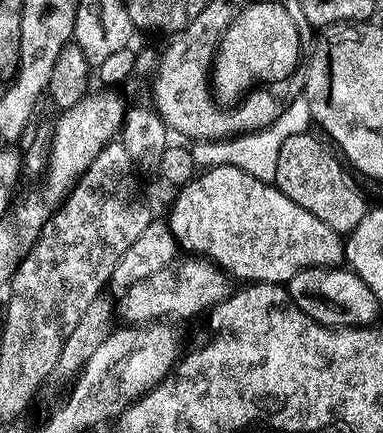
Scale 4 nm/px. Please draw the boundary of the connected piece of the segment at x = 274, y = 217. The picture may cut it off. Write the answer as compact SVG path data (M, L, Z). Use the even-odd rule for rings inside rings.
M239 167L206 168L188 185L180 186L178 193L167 216L178 246L186 254L200 255L220 265L230 278L242 277L245 283L287 283L304 269L327 269L345 261L342 234L287 199L276 184L255 179Z

